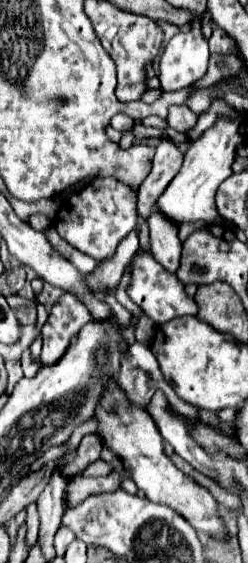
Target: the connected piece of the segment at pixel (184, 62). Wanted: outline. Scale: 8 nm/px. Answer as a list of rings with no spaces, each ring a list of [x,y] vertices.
[[[199,27],[177,33],[159,59],[159,81],[165,91],[175,91],[199,81],[207,71],[209,47]]]

